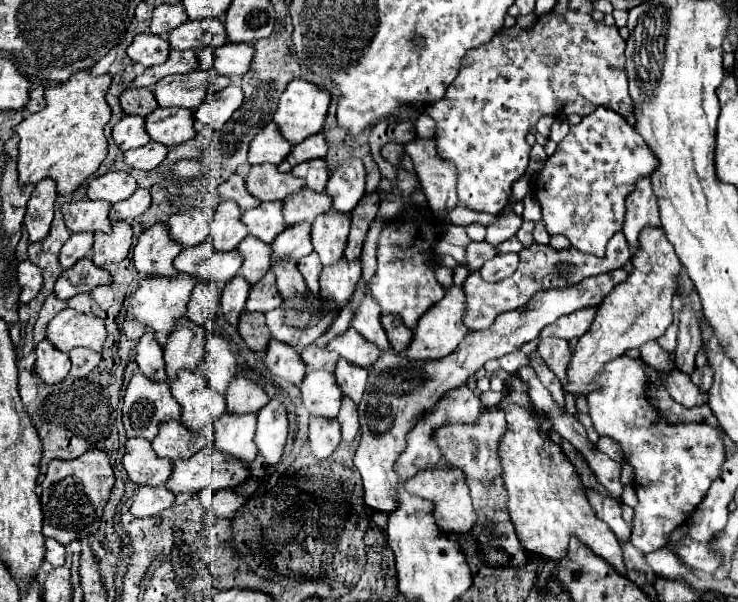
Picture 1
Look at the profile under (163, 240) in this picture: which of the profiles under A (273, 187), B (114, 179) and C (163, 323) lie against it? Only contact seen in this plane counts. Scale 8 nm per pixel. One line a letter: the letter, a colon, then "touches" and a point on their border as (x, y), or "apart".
A: apart
B: apart
C: touches (160, 276)

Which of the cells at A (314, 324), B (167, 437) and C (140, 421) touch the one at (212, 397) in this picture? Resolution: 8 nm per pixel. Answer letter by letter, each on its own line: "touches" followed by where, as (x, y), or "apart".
A: apart
B: touches (188, 428)
C: touches (175, 399)

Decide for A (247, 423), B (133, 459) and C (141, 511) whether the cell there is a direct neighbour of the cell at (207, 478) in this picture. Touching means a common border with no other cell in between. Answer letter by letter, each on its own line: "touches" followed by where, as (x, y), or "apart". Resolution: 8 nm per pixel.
A: touches (228, 454)
B: touches (170, 474)
C: touches (168, 490)

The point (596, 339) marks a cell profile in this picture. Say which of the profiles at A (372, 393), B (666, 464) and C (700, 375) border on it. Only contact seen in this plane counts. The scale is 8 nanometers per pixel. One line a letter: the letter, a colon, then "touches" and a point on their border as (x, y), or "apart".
A: touches (612, 288)
B: touches (600, 372)
C: apart

